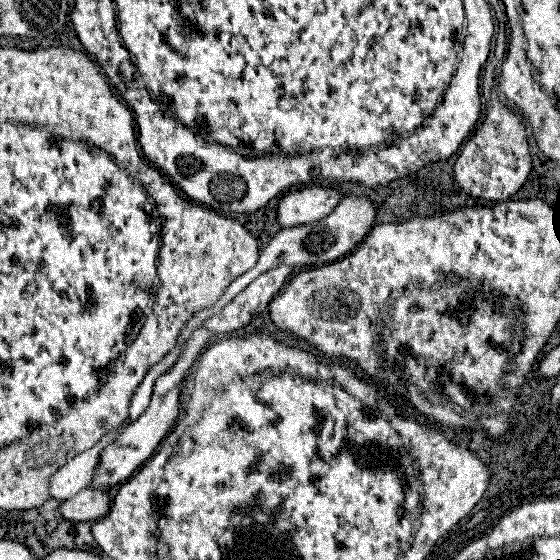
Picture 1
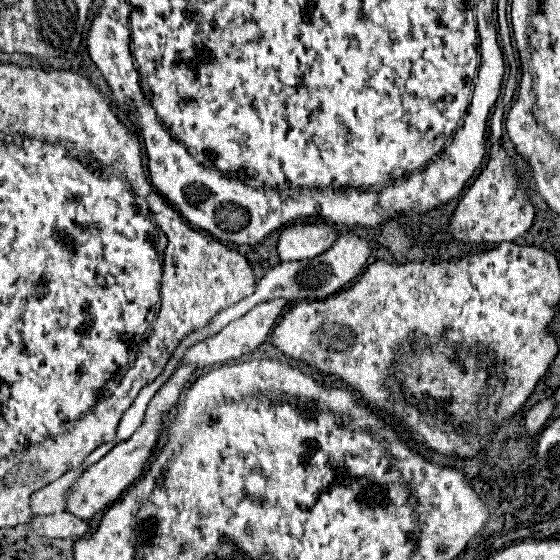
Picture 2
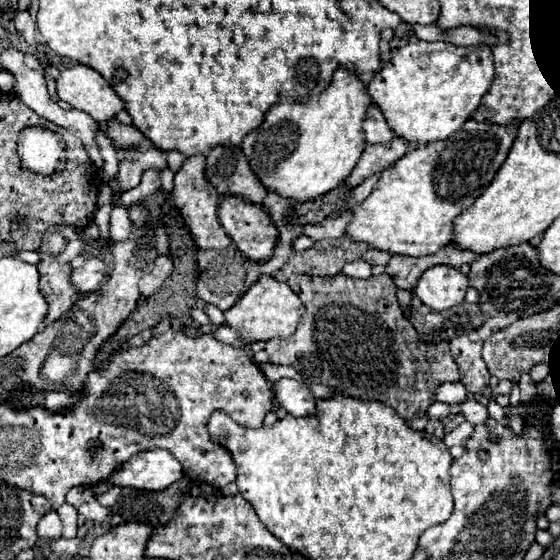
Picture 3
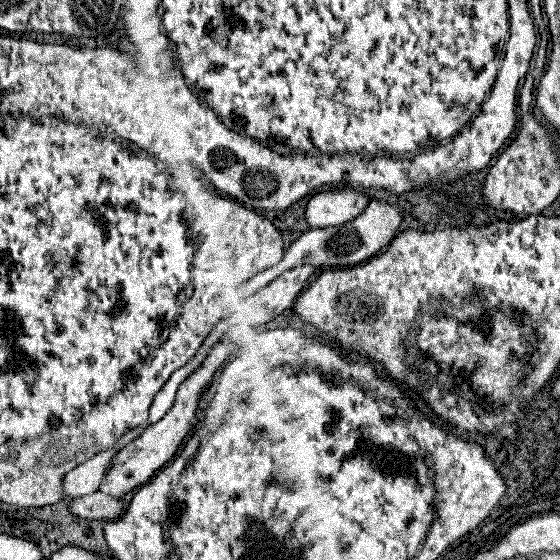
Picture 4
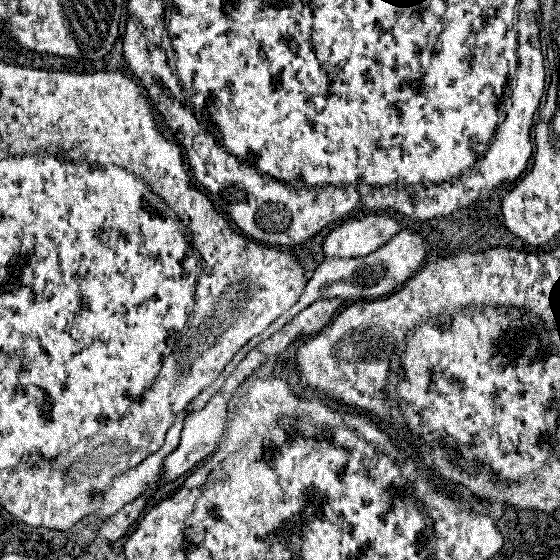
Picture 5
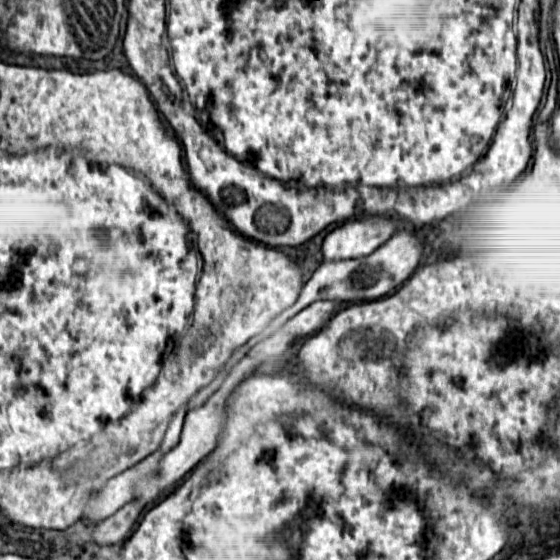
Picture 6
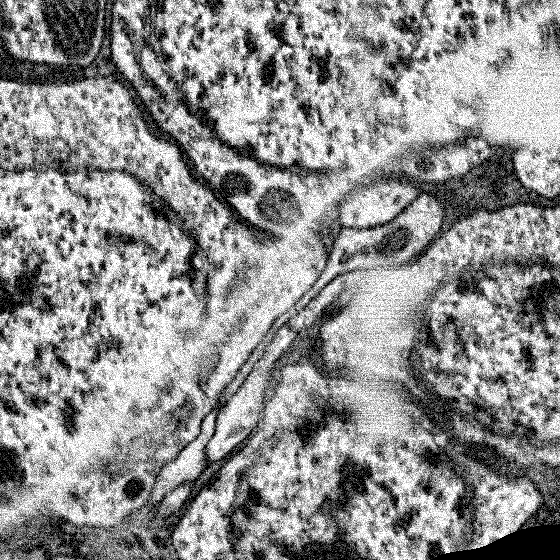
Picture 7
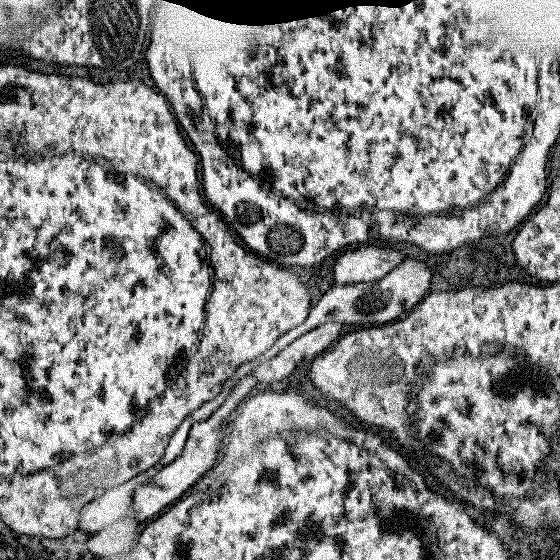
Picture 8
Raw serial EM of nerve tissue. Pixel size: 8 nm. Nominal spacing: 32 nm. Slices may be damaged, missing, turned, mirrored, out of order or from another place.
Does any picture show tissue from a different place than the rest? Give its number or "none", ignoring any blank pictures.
3

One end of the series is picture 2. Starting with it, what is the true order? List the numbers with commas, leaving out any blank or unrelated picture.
2, 4, 1, 8, 6, 5, 7

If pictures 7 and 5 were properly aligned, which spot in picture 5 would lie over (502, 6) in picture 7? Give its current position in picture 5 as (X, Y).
(515, 38)

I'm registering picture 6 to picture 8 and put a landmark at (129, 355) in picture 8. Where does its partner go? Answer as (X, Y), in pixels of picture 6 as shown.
(121, 343)

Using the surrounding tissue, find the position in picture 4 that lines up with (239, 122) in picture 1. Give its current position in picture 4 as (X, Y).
(276, 118)

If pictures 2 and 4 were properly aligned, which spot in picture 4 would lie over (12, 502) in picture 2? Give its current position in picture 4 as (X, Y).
(41, 482)

